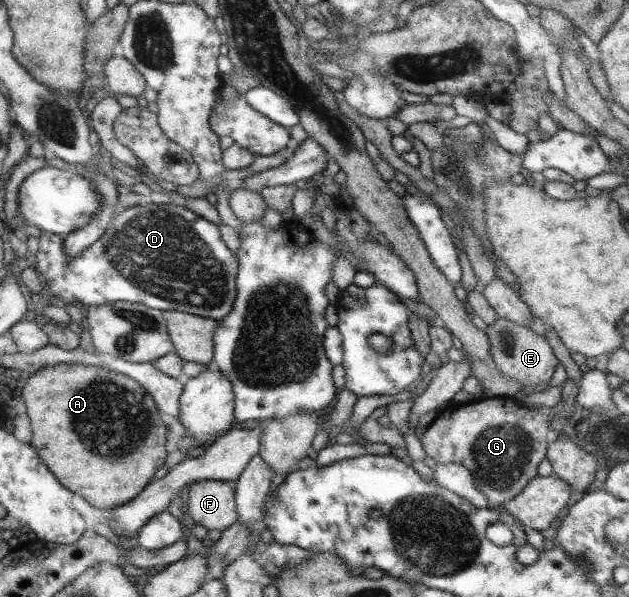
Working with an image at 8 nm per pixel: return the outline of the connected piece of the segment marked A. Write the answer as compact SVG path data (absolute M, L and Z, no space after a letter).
M61 363L55 366L45 367L30 375L27 380L27 385L23 389L23 400L27 406L26 415L30 418L31 427L33 427L33 439L31 446L35 445L39 458L43 463L56 475L56 478L69 491L79 493L87 502L98 509L115 509L119 506L127 504L134 497L137 497L145 489L149 482L153 481L153 475L157 472L159 467L163 467L168 453L165 449L167 438L165 436L167 429L167 420L163 416L152 396L131 377L113 372L111 370L102 369L97 365L83 365L75 363Z

